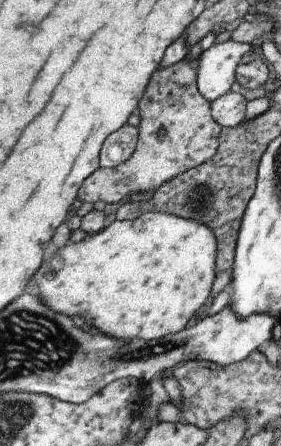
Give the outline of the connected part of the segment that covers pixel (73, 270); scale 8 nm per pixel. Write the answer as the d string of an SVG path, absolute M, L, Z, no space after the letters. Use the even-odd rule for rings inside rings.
M145 211L140 213L133 219L114 219L108 226L102 227L98 232L91 235L86 235L79 242L66 241L62 248L58 248L52 256L48 256L40 268L30 276L28 283L34 285L32 296L43 304L49 307L52 312L72 316L80 316L83 322L96 328L99 333L110 337L111 339L118 339L121 341L131 341L132 339L150 340L169 335L184 328L184 325L198 310L200 306L204 306L206 298L208 298L212 280L214 280L215 271L213 270L215 261L216 242L211 230L205 225L204 220L194 218L180 218L170 213L162 213L158 211Z

